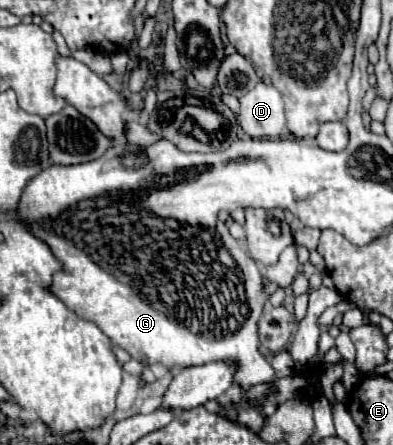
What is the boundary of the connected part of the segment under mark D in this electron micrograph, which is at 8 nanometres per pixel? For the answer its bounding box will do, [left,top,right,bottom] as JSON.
[239,81,285,139]

